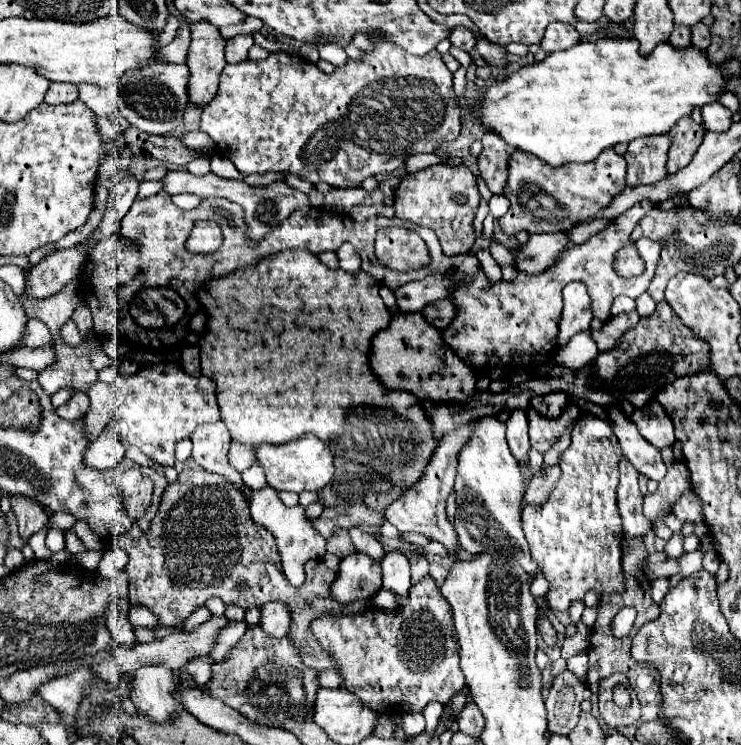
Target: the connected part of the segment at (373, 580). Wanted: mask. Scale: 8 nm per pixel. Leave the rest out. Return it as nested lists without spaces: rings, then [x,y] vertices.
[[[363,553],[345,557],[339,563],[339,573],[331,583],[331,599],[353,603],[371,599],[381,589],[381,565]]]

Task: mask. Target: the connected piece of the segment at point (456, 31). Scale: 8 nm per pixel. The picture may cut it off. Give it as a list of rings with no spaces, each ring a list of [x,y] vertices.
[[[453,27],[451,29],[451,35],[449,35],[449,41],[453,43],[453,47],[459,47],[459,49],[463,49],[463,51],[473,51],[475,49],[475,37],[473,37],[473,33],[467,29],[467,27]]]

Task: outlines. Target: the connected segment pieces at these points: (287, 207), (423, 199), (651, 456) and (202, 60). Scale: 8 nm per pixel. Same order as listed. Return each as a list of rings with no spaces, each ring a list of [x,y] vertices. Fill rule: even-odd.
[[[175,169],[175,171],[169,171],[163,179],[163,191],[167,191],[169,195],[179,195],[179,193],[195,193],[199,195],[201,199],[213,199],[213,197],[225,197],[237,205],[241,205],[245,209],[245,223],[247,223],[247,237],[249,237],[249,243],[259,243],[259,239],[263,239],[263,235],[271,233],[275,227],[279,227],[279,223],[287,217],[293,215],[293,211],[301,209],[301,207],[307,207],[307,195],[305,193],[299,193],[295,191],[293,187],[289,187],[287,183],[283,181],[277,181],[277,183],[271,183],[267,187],[249,187],[245,185],[243,181],[231,181],[231,179],[223,179],[223,177],[217,177],[215,173],[209,173],[209,175],[203,175],[203,177],[197,177],[197,175],[191,175],[189,171],[183,171],[183,169]]]
[[[433,165],[421,169],[413,175],[405,175],[395,191],[395,215],[415,225],[425,225],[435,229],[443,253],[459,255],[471,251],[475,243],[473,217],[479,207],[479,191],[475,183],[475,175],[461,165]]]
[[[609,407],[609,415],[611,419],[615,421],[615,435],[621,443],[621,449],[623,449],[623,455],[631,461],[631,465],[647,475],[649,479],[663,479],[665,473],[667,473],[667,467],[661,459],[661,453],[657,447],[653,447],[651,443],[647,443],[647,439],[643,439],[637,431],[637,427],[621,413],[621,409],[615,409],[615,407]]]
[[[205,21],[191,23],[191,47],[187,55],[187,67],[189,67],[189,105],[205,107],[215,99],[219,89],[219,75],[223,71],[225,57],[223,47],[225,41],[219,37],[219,29],[215,25],[209,25]]]

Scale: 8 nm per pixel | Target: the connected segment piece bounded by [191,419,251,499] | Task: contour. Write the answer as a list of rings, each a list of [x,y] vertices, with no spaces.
[[[223,419],[215,421],[215,423],[201,423],[193,435],[193,459],[211,473],[219,473],[223,477],[227,477],[229,483],[233,483],[239,491],[243,491],[243,497],[249,499],[251,497],[251,489],[241,483],[241,475],[239,471],[235,471],[229,461],[227,461],[227,451],[231,447],[231,433],[227,429],[227,425],[223,423]]]

